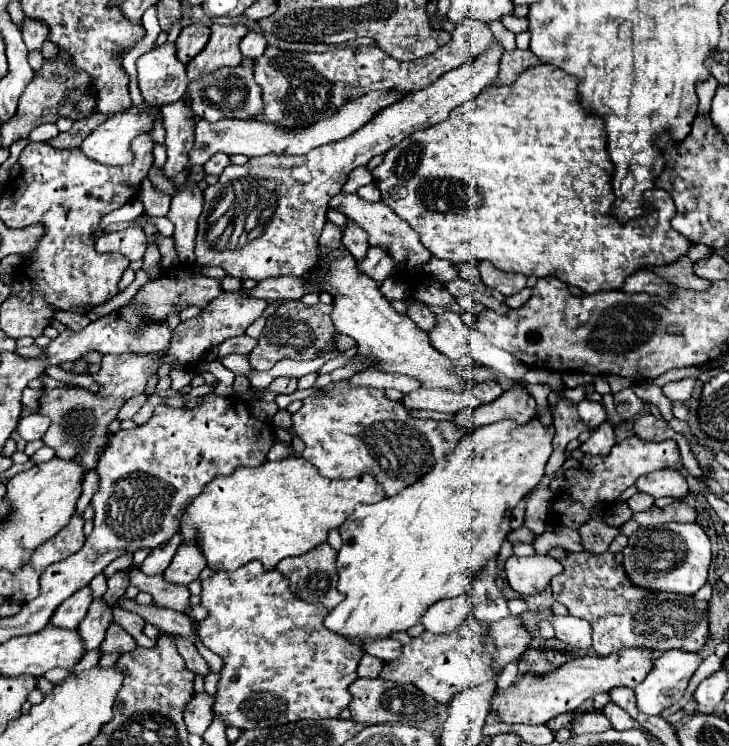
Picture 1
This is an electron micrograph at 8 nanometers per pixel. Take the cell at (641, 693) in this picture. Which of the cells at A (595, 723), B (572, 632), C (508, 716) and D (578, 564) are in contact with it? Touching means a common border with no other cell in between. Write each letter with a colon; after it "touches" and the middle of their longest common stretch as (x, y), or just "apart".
A: apart
B: apart
C: touches (646, 675)
D: touches (681, 649)

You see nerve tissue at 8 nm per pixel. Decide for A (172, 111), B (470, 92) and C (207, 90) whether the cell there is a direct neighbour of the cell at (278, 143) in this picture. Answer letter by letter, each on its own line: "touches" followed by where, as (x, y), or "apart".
A: touches (193, 142)
B: touches (333, 141)
C: touches (224, 118)

